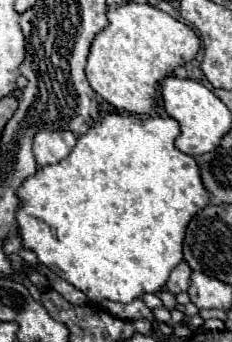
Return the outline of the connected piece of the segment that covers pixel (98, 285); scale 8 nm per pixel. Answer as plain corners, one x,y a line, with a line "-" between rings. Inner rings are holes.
116,113
116,115
108,115
106,119
102,119
96,127
90,127
88,133
78,137
78,143
74,145
72,153
64,161
60,161
56,165
40,167
36,171
36,175
28,177
24,181
24,185
18,189
22,207
18,209
16,217
18,217
18,225
20,225
22,243
38,255
40,263
48,265
54,273
58,273
70,285
80,289
90,301
100,303
104,299
110,299
110,301
118,301
118,303
130,303
132,299
142,297
146,293
162,291
170,277
170,269
174,269
174,265
178,265
182,261
182,241
186,235
186,225
210,201
210,193
206,193
206,187
202,185
202,177
198,173
196,159
174,147
174,141
178,135
180,135
180,125
172,117
167,116
142,115
142,117
138,117
138,115
118,115

